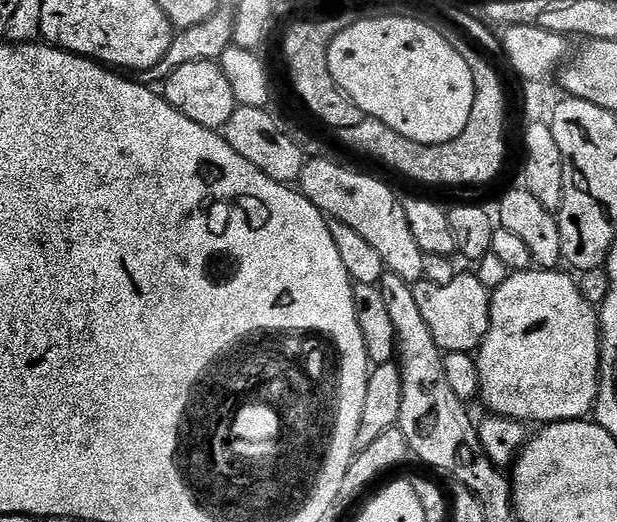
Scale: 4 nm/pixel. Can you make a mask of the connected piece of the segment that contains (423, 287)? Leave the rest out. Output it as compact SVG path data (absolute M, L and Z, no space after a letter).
M457 274L453 282L436 284L424 278L412 287L413 298L421 312L425 324L432 334L432 340L440 352L465 352L474 353L487 337L491 329L489 315L489 289L478 281L475 274L463 276Z

